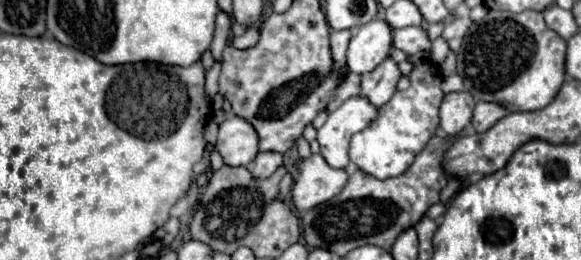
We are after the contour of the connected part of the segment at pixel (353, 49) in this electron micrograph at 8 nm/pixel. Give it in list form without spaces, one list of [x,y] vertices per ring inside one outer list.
[[[376,18],[360,26],[348,46],[346,64],[350,72],[366,74],[372,72],[392,50],[392,28],[386,20]]]

